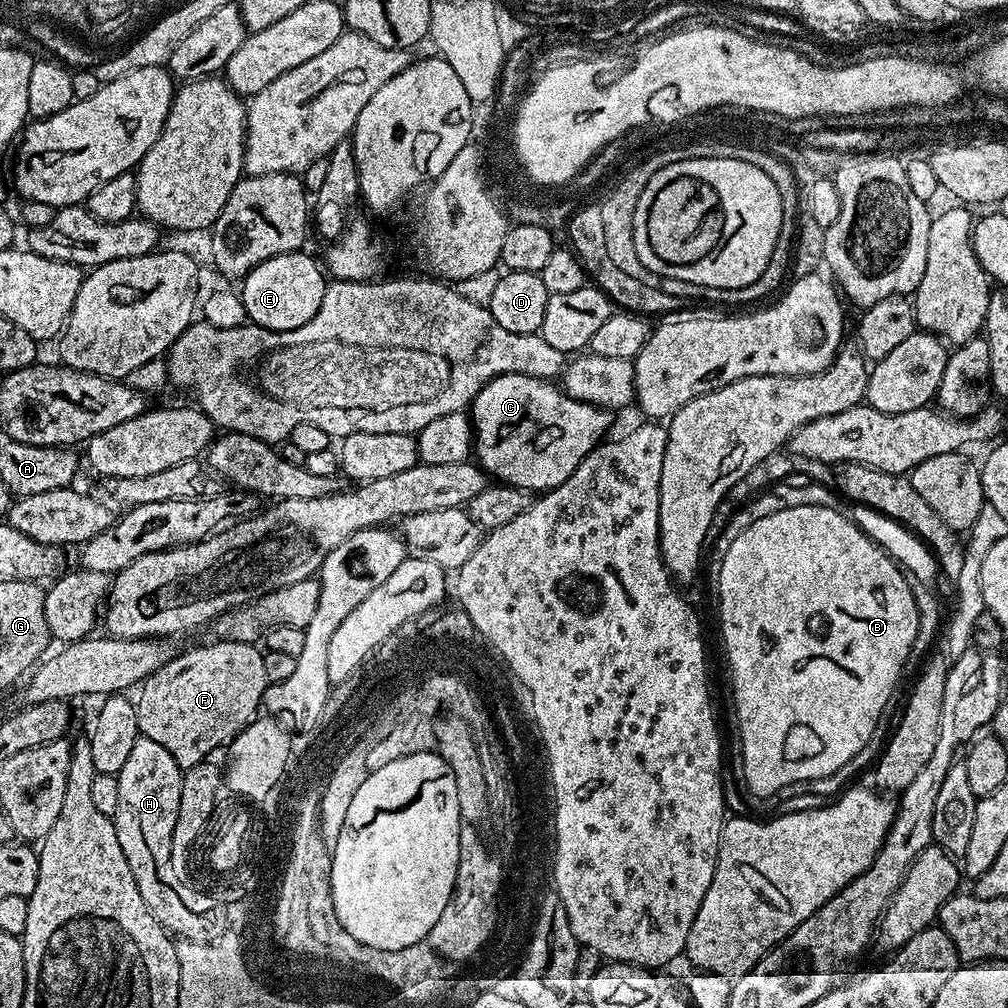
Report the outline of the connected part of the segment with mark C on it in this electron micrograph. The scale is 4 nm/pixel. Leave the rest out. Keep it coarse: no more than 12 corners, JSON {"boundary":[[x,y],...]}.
{"boundary":[[502,374],[470,405],[489,477],[543,494],[612,420],[555,383]]}

